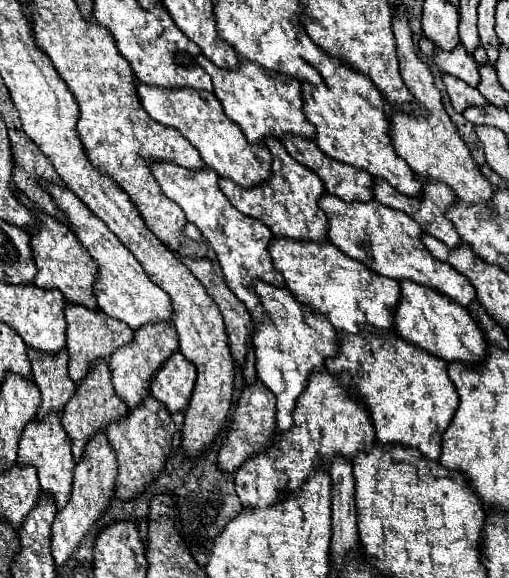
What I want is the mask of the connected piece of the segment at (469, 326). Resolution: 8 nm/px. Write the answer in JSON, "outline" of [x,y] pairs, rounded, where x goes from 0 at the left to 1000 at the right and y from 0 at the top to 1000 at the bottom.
{"outline":[[[788,486],[788,521],[776,542],[776,569],[780,580],[788,580],[788,587],[800,593],[811,593],[878,628],[933,635],[933,628],[949,628],[957,618],[957,593],[921,538],[882,514],[859,503],[843,503],[843,497],[827,497],[811,486]]]}

